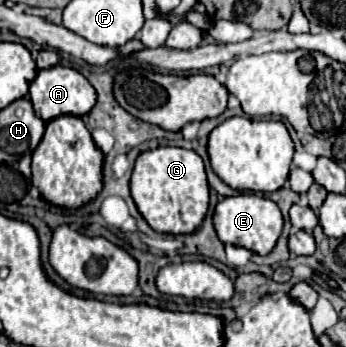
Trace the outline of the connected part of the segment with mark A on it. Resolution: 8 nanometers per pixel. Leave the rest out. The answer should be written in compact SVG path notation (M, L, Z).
M56 65L54 69L38 71L36 79L30 83L28 95L30 95L30 101L34 105L36 115L42 121L50 121L50 119L56 119L60 115L82 117L82 115L90 113L90 109L96 105L96 91L88 83L88 79L82 73L78 73L76 69L68 69L62 65Z

